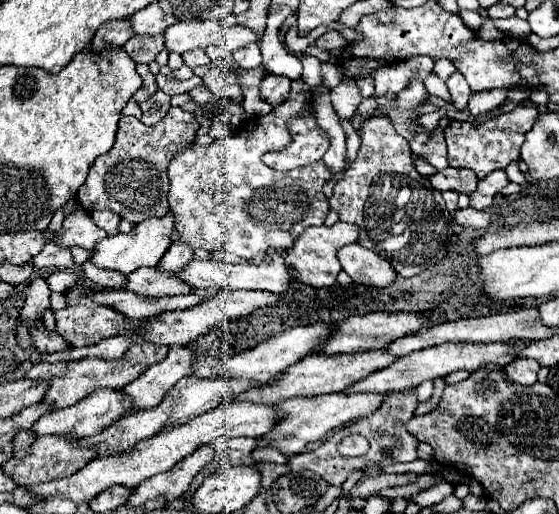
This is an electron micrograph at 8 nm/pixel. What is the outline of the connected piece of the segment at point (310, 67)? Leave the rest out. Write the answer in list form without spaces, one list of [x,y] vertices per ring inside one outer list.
[[[304,56],[301,59],[303,66],[302,79],[311,89],[323,85],[321,80],[321,62],[314,56]]]

